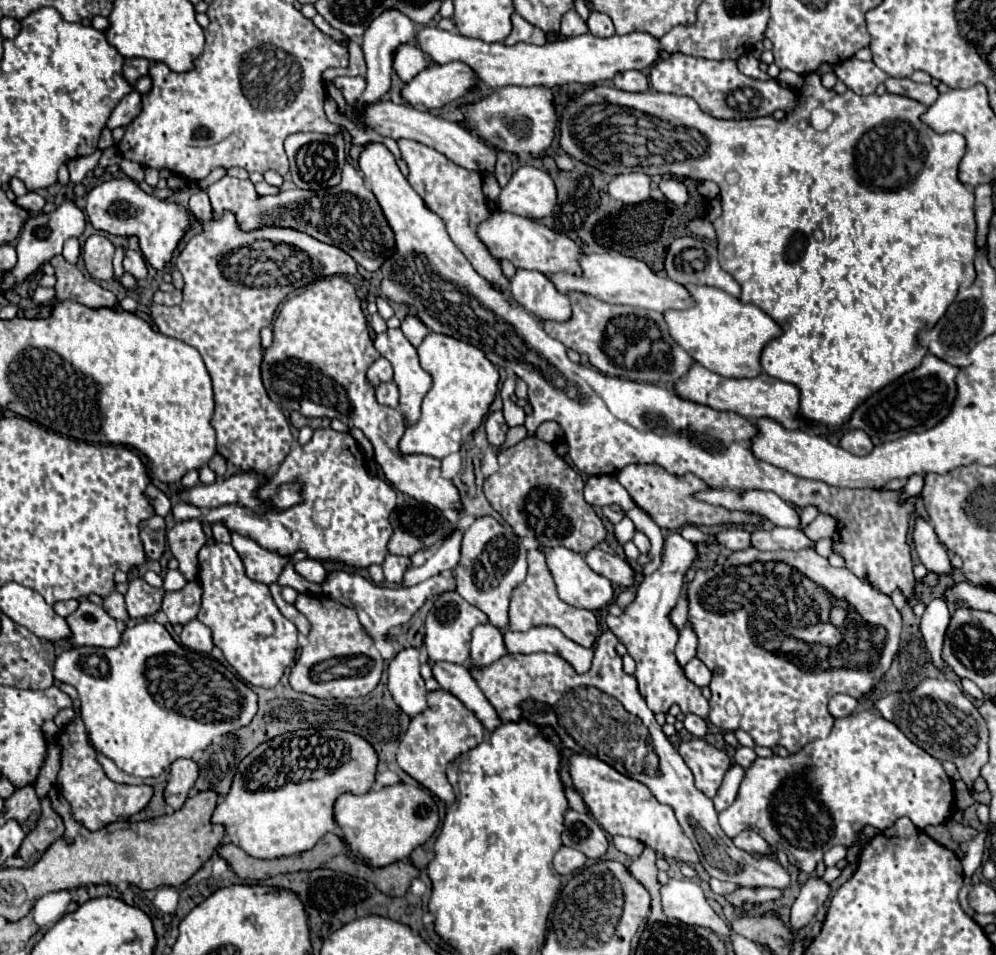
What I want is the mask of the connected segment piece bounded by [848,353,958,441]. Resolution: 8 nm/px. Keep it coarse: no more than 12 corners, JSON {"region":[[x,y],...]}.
{"region":[[928,353],[848,427],[894,441],[950,413],[958,367]]}

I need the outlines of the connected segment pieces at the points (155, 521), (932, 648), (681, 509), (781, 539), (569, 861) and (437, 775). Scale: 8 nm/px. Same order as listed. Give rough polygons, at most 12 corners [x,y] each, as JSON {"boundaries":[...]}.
{"boundaries":[[[160,515],[140,525],[140,539],[150,559],[166,547],[166,525]],[[944,597],[926,605],[920,631],[932,661],[942,669],[940,657],[950,611]],[[628,465],[618,475],[658,527],[760,523],[692,497],[708,485],[658,465]],[[758,529],[752,547],[760,551],[814,549],[802,529]],[[564,847],[554,855],[554,869],[560,875],[580,869],[586,855]],[[428,693],[398,765],[446,805],[446,767],[484,741],[482,723],[452,693]]]}

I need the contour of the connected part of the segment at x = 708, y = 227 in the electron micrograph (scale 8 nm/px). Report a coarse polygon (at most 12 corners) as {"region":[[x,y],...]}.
{"region":[[704,217],[688,223],[694,235],[708,241],[716,239],[712,223]]}

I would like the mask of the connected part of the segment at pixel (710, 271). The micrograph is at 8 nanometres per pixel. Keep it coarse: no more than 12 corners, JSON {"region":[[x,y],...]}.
{"region":[[694,237],[672,241],[666,273],[680,285],[712,285],[740,297],[718,265],[716,247]]}

